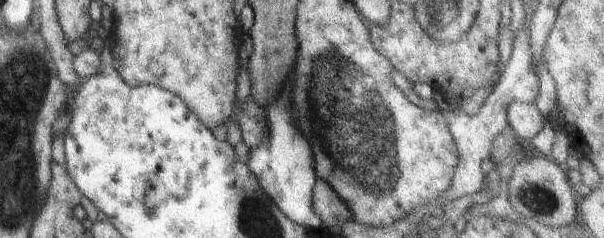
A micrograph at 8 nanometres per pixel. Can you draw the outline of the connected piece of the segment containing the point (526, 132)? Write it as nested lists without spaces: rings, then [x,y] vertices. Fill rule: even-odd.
[[[512,101],[505,109],[508,124],[513,128],[514,134],[528,142],[542,130],[546,121],[536,104]]]

